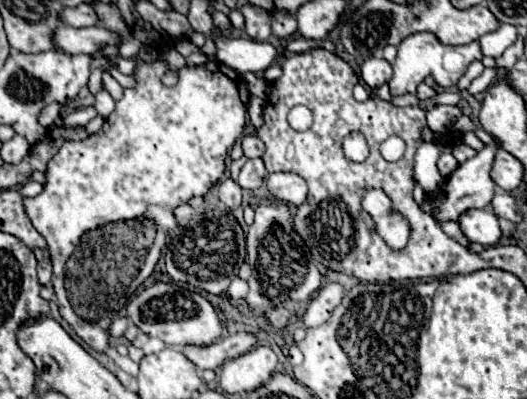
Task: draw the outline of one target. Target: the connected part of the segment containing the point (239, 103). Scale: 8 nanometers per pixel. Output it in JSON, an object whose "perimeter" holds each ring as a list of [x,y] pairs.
{"perimeter":[[[153,61],[153,63],[141,65],[141,67],[135,71],[135,75],[137,75],[137,85],[135,85],[133,89],[125,89],[123,99],[117,101],[115,111],[105,119],[103,127],[101,127],[95,135],[89,135],[85,141],[67,141],[67,143],[63,143],[63,147],[61,147],[59,153],[49,161],[49,167],[47,167],[47,171],[45,171],[45,173],[47,173],[47,181],[45,181],[45,185],[43,185],[43,187],[45,187],[43,193],[37,195],[37,197],[33,197],[33,199],[25,199],[25,211],[27,211],[27,215],[29,215],[31,223],[33,223],[33,227],[45,237],[47,247],[49,247],[49,253],[51,253],[51,263],[53,263],[53,287],[55,287],[55,293],[57,293],[57,299],[59,299],[59,313],[61,313],[61,317],[71,325],[71,329],[73,329],[91,349],[95,349],[95,351],[99,351],[99,353],[105,353],[105,351],[109,349],[109,325],[111,325],[113,319],[107,319],[107,321],[101,321],[101,319],[99,319],[99,323],[83,323],[83,319],[79,319],[79,315],[75,315],[75,311],[73,311],[73,307],[71,307],[71,303],[69,303],[69,299],[67,299],[65,285],[63,285],[63,281],[65,281],[65,275],[63,275],[65,261],[67,261],[67,259],[71,257],[71,253],[75,251],[79,239],[81,239],[87,231],[91,231],[91,229],[95,229],[95,227],[103,227],[103,225],[107,225],[107,223],[117,223],[117,221],[127,221],[127,219],[139,219],[139,221],[149,219],[149,221],[155,223],[157,237],[155,237],[155,241],[151,249],[149,249],[147,259],[143,265],[145,265],[145,271],[147,271],[147,269],[154,271],[155,267],[153,267],[153,265],[156,266],[163,248],[166,248],[170,242],[169,231],[171,231],[173,227],[177,227],[175,217],[173,217],[173,209],[179,207],[179,205],[185,205],[185,203],[187,203],[191,197],[195,197],[195,195],[207,193],[207,191],[221,179],[223,169],[225,169],[227,151],[229,151],[229,147],[243,135],[243,129],[245,129],[245,115],[247,115],[249,91],[245,89],[245,85],[243,85],[241,81],[235,83],[235,81],[229,79],[225,73],[221,73],[221,71],[209,71],[207,67],[183,67],[183,69],[179,71],[179,83],[177,83],[175,87],[165,87],[165,85],[161,83],[161,75],[163,75],[165,71],[167,71],[167,63],[161,63],[161,61]]]}

